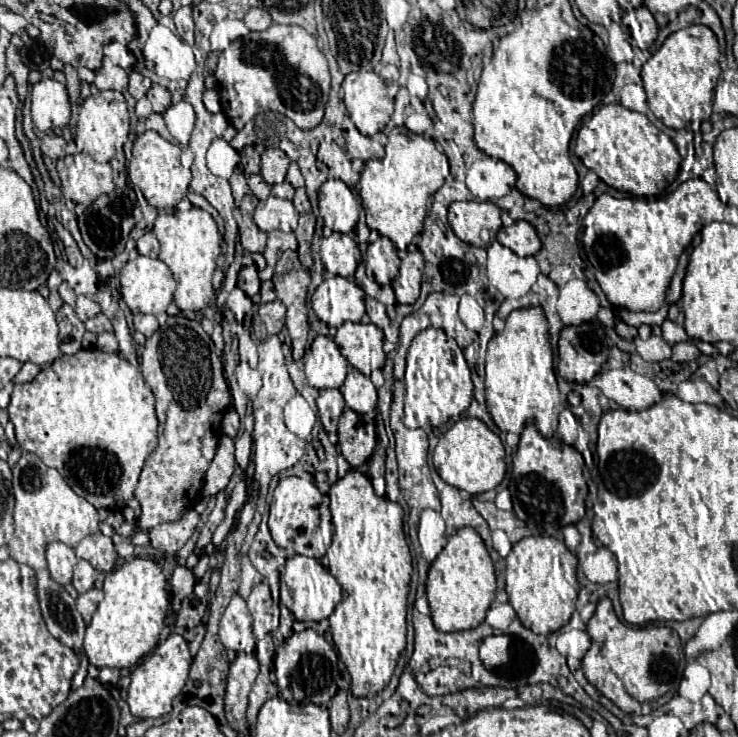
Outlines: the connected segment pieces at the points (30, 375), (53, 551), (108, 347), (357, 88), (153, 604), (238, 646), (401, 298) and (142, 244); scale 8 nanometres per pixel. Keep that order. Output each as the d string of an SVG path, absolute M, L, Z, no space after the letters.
M25 362L23 366L21 366L21 370L19 370L19 374L13 378L13 382L17 384L17 382L31 382L37 374L39 374L39 366L37 364L33 364L33 362Z
M49 542L47 550L45 550L45 558L47 558L49 576L61 586L71 584L73 568L77 564L77 556L75 556L73 548L63 542Z
M103 332L103 334L99 334L99 336L97 336L97 348L103 350L103 352L119 352L115 334L113 334L113 332Z
M351 72L345 76L341 86L349 118L353 116L351 120L361 134L375 136L389 124L393 100L387 96L385 82L375 72Z
M133 558L105 576L103 592L105 598L87 626L83 650L89 662L97 668L109 666L129 670L159 642L169 608L167 578L159 562L149 558Z
M235 594L219 622L219 638L227 650L233 652L247 652L255 650L255 636L251 632L253 618L249 614L247 602Z
M417 250L409 252L407 258L401 262L399 276L393 282L393 290L399 304L413 304L419 298L423 266L425 266L425 260Z
M147 232L145 236L141 236L137 240L137 252L143 256L149 256L149 258L155 258L159 254L159 242L153 232Z

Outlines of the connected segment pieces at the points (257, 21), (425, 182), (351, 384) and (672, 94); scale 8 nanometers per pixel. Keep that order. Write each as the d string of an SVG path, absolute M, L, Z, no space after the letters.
M251 8L251 10L245 14L243 22L245 22L245 26L247 26L249 30L267 30L273 20L271 20L271 16L269 16L265 10L261 10L261 8Z
M395 126L389 134L385 146L385 156L381 160L365 162L358 188L367 226L387 236L397 250L405 252L409 242L423 230L423 220L427 217L427 200L433 196L449 176L449 164L443 152L437 150L433 140L425 140L411 134L405 126Z
M349 368L345 384L341 386L341 394L351 410L357 410L357 414L371 412L377 406L377 390L371 384L367 376L363 376L359 370Z
M693 24L673 32L641 68L649 110L667 128L675 130L689 128L695 108L703 108L705 116L699 118L701 122L709 120L719 74L719 42L711 28L703 24Z

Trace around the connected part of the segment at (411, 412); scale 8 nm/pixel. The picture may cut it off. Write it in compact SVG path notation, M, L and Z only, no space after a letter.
M427 328L419 332L406 357L405 368L405 418L407 428L421 428L429 422L433 428L445 424L449 418L459 418L473 400L473 382L463 351L453 338L441 328Z

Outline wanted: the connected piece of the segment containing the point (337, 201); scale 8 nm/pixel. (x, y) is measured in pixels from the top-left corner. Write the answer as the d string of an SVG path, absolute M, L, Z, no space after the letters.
M329 180L319 192L319 214L327 228L341 234L353 234L361 204L341 180Z

